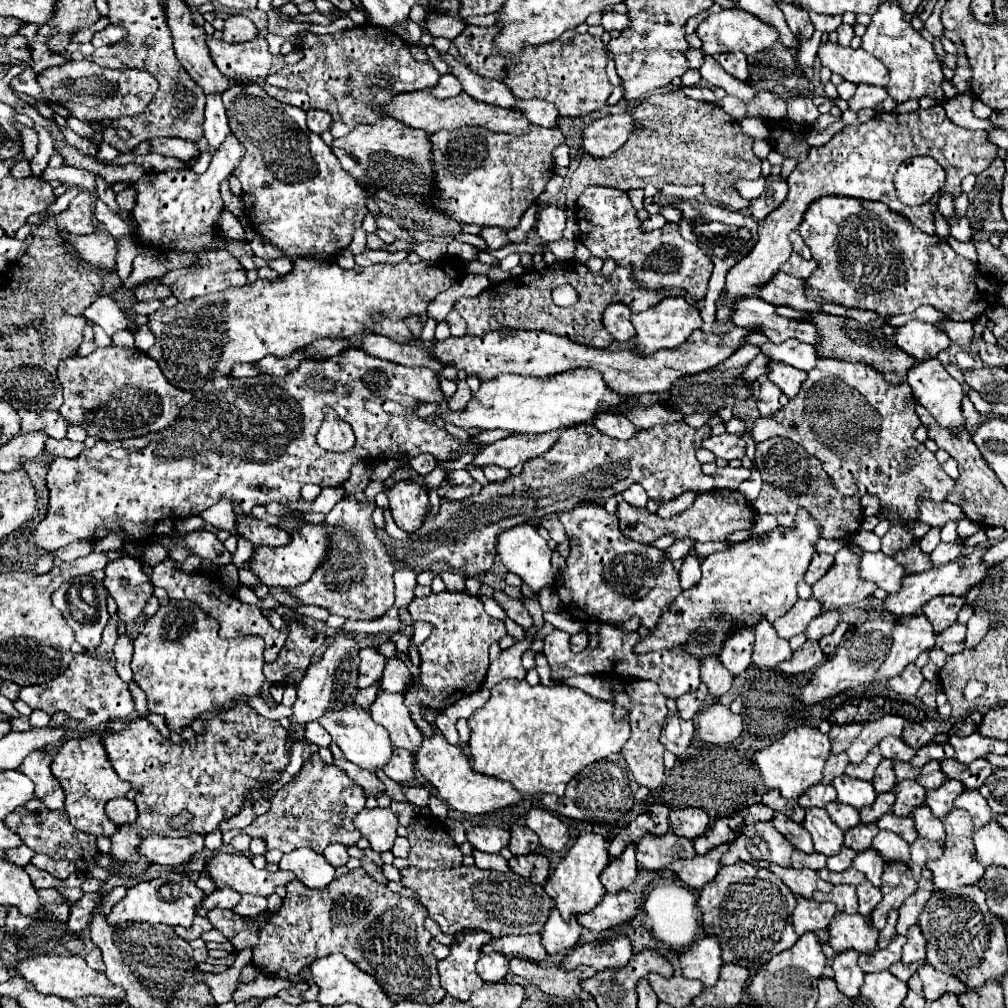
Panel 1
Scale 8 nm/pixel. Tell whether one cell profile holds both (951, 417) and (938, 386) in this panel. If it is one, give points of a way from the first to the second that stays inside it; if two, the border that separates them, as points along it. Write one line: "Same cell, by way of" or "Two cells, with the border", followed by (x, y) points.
Same cell, by way of (941, 402)

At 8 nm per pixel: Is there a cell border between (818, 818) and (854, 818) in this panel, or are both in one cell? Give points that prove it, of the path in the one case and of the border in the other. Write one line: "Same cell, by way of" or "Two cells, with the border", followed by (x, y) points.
Two cells, with the border (825, 808), (825, 810), (828, 811), (830, 819), (832, 819), (832, 821), (836, 823), (836, 825), (840, 827), (840, 829), (844, 832)

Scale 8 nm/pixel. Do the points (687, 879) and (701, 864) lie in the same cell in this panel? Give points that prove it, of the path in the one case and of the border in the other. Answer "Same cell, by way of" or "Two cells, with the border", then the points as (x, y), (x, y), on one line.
Same cell, by way of (695, 872)

